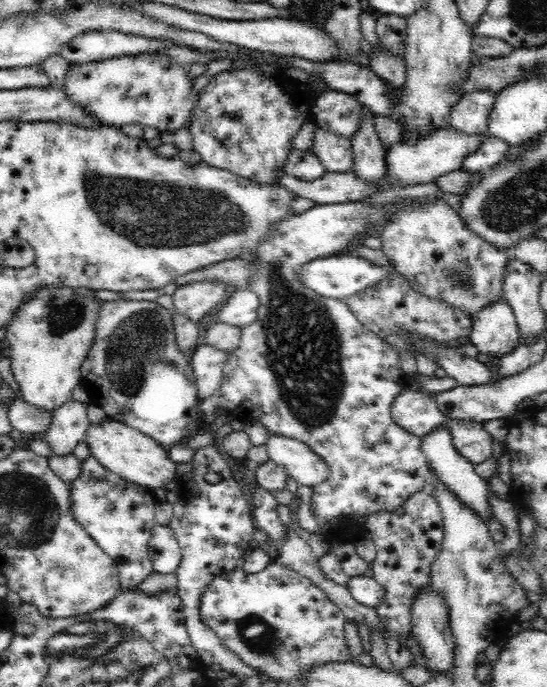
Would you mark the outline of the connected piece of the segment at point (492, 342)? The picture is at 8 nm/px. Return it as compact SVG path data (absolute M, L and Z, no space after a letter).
M500 298L478 310L473 318L473 329L468 337L479 353L502 357L512 352L520 336L514 311L508 302Z

